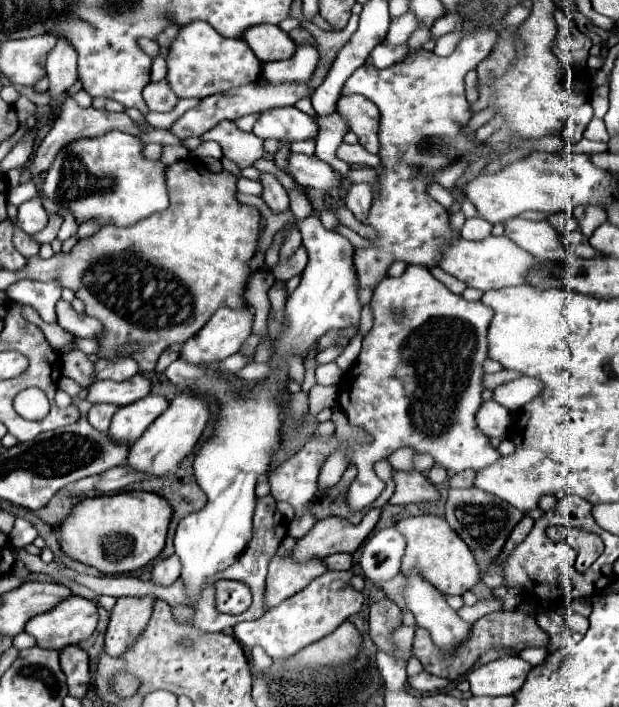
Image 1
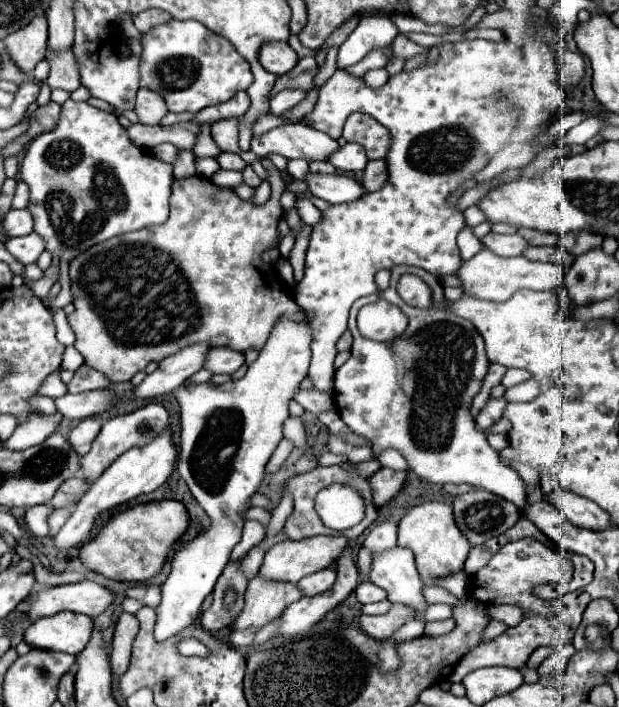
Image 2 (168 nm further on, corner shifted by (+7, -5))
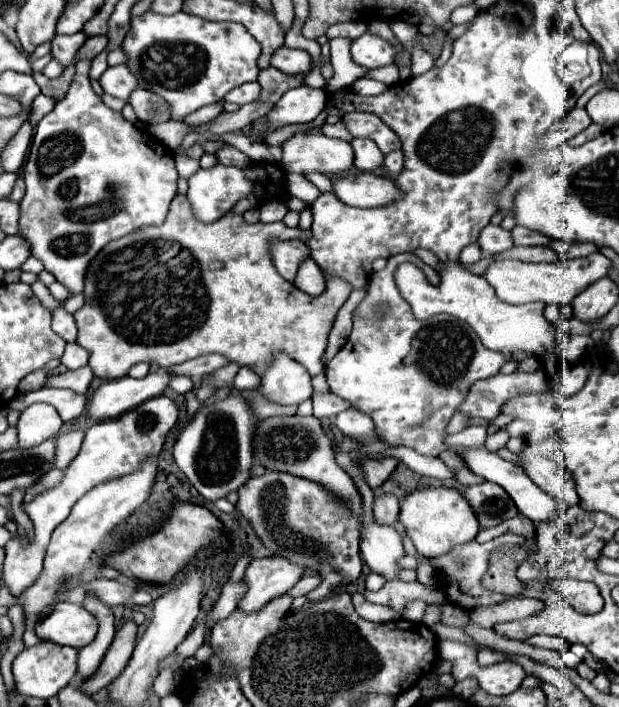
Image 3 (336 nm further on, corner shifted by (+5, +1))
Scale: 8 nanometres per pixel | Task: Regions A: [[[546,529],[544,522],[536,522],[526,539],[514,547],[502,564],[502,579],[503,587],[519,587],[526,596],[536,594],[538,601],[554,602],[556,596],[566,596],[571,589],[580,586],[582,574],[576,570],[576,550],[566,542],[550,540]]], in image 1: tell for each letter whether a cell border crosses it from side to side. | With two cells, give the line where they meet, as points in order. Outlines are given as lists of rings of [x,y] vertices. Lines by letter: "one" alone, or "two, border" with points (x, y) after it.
A: one

